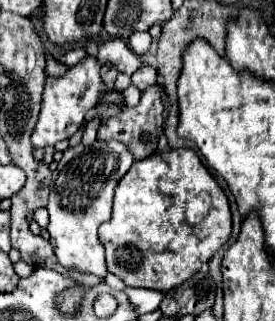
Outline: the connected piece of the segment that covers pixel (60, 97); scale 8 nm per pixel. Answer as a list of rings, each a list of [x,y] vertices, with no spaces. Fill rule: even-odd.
[[[88,55],[76,65],[68,67],[68,71],[60,77],[46,75],[44,93],[42,93],[42,111],[38,115],[38,123],[32,133],[34,147],[48,147],[48,145],[56,145],[62,139],[70,139],[84,123],[86,113],[92,107],[96,107],[106,93],[110,93],[110,89],[100,77],[100,67],[102,67],[100,59]]]

